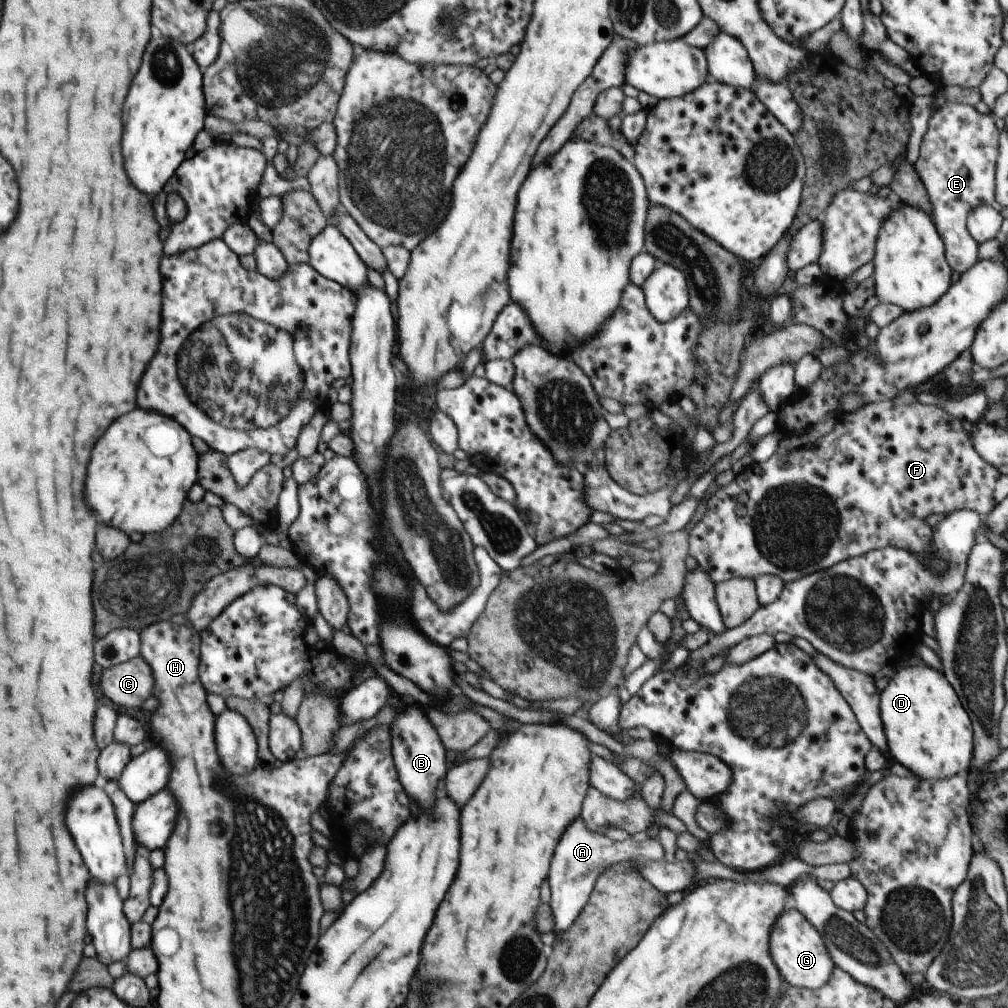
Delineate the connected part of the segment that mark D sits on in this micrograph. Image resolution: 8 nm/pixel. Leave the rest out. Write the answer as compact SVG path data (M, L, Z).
M926 665L898 670L881 692L880 710L889 760L899 762L920 779L944 780L970 768L973 722L944 673Z

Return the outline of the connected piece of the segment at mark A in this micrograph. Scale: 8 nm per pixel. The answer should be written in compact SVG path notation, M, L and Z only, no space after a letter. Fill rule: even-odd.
M576 817L560 837L556 852L552 856L552 864L550 864L551 899L549 905L555 922L554 934L559 935L568 931L573 925L580 911L586 906L596 879L606 868L628 861L647 863L662 859L664 859L664 848L658 838L648 837L645 841L632 841L628 838L617 842L590 830L582 817Z

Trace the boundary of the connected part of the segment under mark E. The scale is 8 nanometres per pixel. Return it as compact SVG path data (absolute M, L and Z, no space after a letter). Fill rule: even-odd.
M944 102L933 110L928 130L915 162L915 171L927 190L931 217L945 246L951 270L962 274L978 261L978 243L967 229L970 211L980 205L995 206L995 168L1000 130L994 116L978 112L972 105Z

